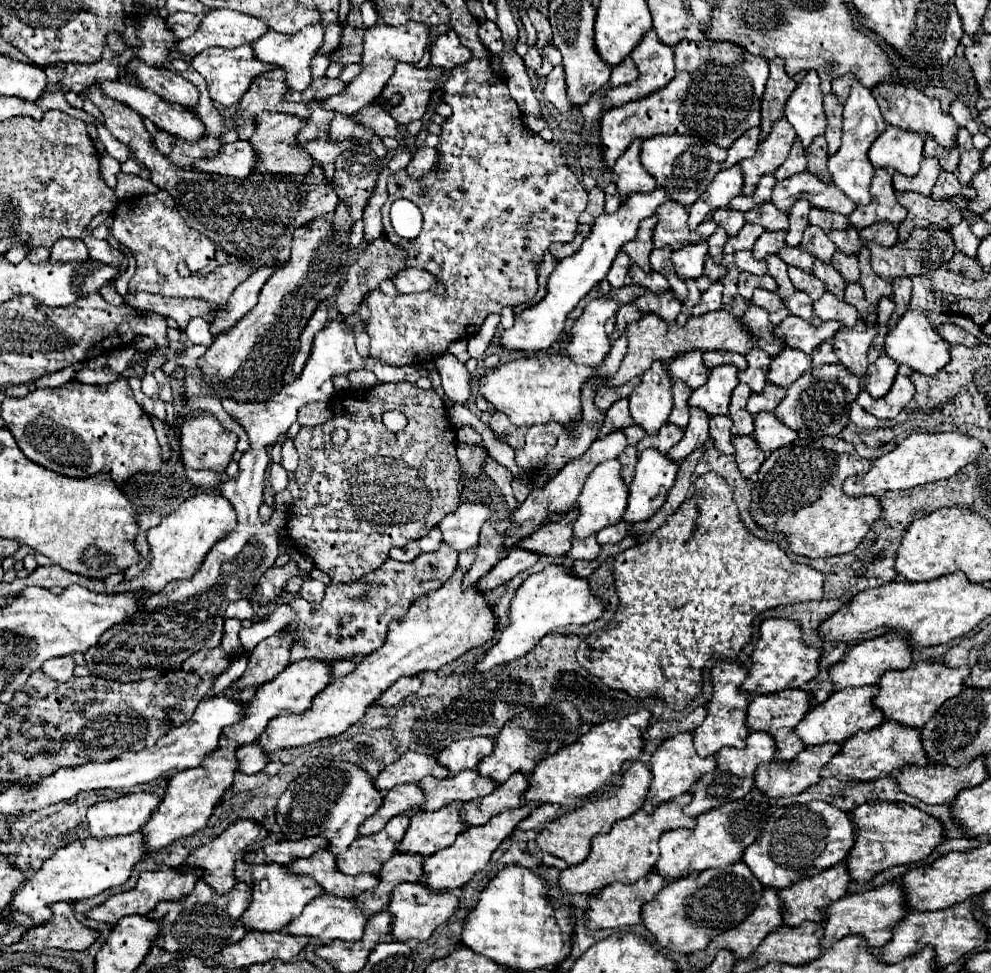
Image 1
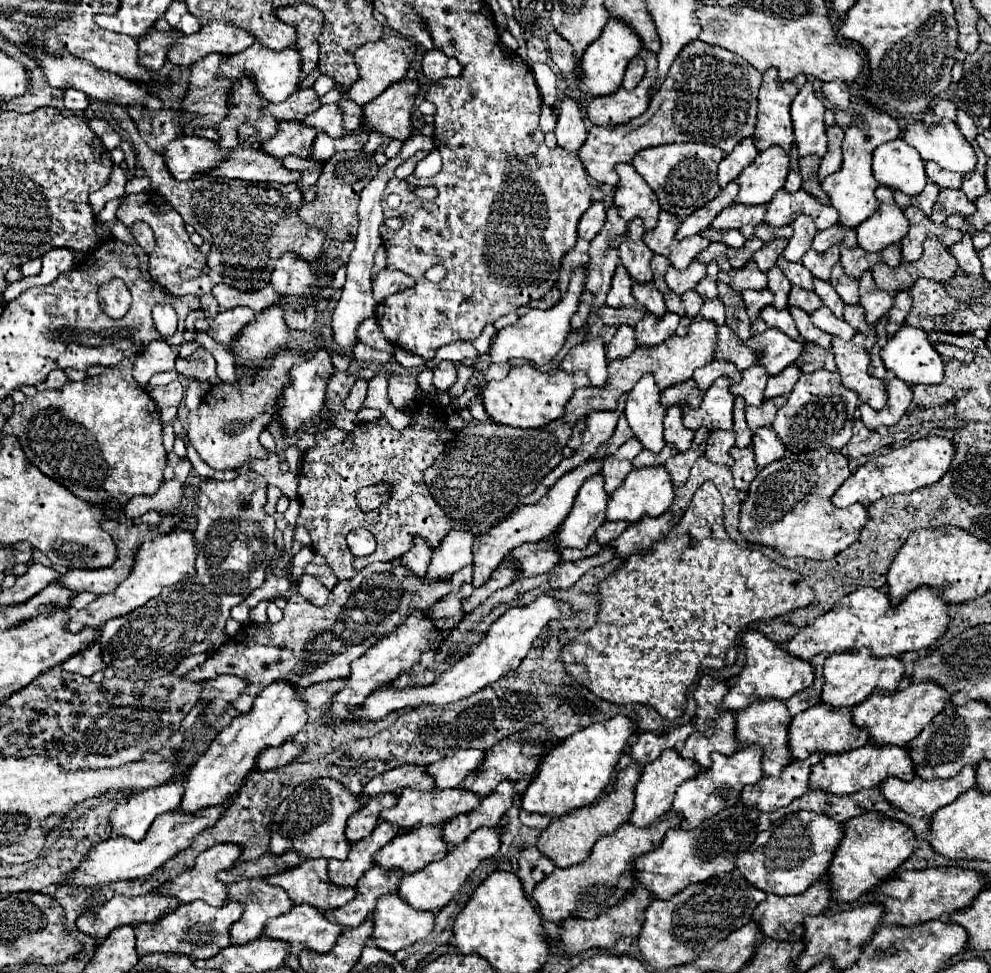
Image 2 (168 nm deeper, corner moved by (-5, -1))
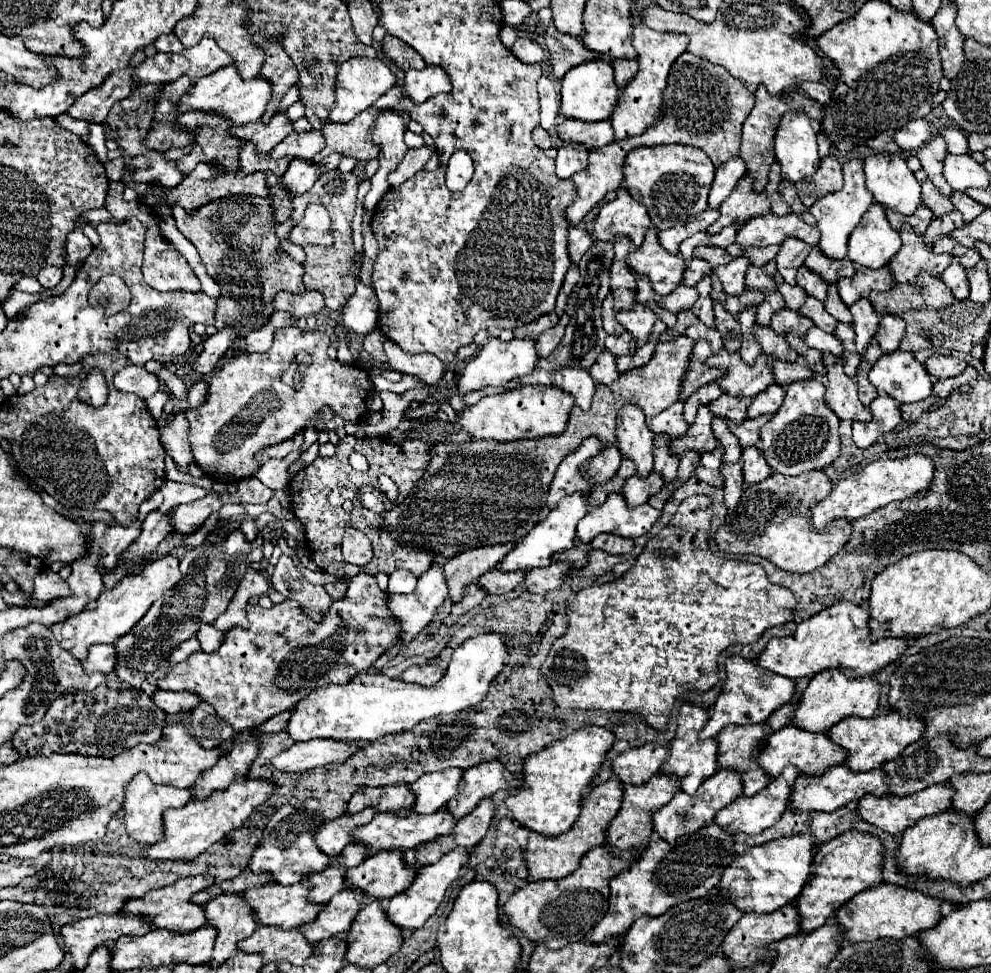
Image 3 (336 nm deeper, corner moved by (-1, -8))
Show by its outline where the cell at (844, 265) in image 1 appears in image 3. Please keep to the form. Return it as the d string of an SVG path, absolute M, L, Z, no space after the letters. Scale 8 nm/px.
M829 285L829 297L825 301L825 309L841 323L851 323L851 313L849 309L841 303L839 293L837 293L837 285Z

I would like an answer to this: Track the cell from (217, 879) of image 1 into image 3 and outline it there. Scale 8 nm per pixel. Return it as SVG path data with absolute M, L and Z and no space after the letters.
M211 867L205 875L177 879L175 883L171 883L171 885L167 885L167 887L149 891L145 897L129 899L121 911L127 913L127 915L145 917L145 919L149 919L157 929L167 929L167 931L171 931L171 933L191 933L191 931L195 931L195 929L199 929L199 927L205 925L205 915L203 915L203 907L191 903L189 897L193 897L197 891L203 891L203 889L207 889L211 883L215 883L213 873L215 873L215 869Z

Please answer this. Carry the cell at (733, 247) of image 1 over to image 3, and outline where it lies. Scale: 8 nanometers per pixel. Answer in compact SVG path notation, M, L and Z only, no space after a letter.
M737 257L729 265L715 269L715 275L719 277L723 285L723 293L727 295L741 295L745 291L745 271L749 267L749 259Z

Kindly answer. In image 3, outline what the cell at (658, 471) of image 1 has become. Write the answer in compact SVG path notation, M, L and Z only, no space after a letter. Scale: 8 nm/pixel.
M613 493L605 505L591 509L591 513L587 513L581 523L577 523L577 537L583 543L591 543L599 533L613 533L635 539L645 535L659 519L659 515L661 511L647 503L637 509L629 509L625 505L625 497L621 497L621 493Z

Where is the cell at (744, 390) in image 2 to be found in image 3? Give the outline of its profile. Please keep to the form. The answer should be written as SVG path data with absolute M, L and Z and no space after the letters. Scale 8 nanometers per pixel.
M721 395L719 399L711 401L707 407L709 407L709 411L715 417L723 417L729 423L737 423L739 425L741 421L747 419L745 413L747 413L749 401L751 401L751 397L745 397L745 401L741 401L739 397L725 397L725 395Z

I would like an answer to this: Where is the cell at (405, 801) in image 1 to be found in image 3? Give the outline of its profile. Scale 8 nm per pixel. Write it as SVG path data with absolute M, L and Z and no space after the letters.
M363 809L361 813L355 813L355 815L343 815L333 821L325 821L321 829L315 833L317 847L329 857L337 857L345 845L353 843L351 829L359 825L367 825L373 819L373 815L375 815L375 809Z

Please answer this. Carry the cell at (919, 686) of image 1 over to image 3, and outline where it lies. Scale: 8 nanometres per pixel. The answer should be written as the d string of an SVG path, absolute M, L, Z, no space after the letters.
M887 713L887 715L879 715L879 717L871 717L871 719L861 719L861 717L851 719L849 717L849 719L833 725L833 729L827 731L827 737L845 749L845 753L847 753L845 765L853 773L861 773L861 771L877 769L883 763L899 757L899 753L907 745L911 745L923 737L923 731L925 731L923 727L925 727L925 723L921 719L901 717L899 713Z

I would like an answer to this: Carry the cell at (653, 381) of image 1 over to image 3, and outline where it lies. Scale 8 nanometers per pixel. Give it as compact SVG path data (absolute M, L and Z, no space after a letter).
M625 405L625 409L617 413L615 435L617 435L617 445L621 455L635 463L637 477L647 479L649 473L653 471L653 433L649 433L649 427L645 425L645 415L641 413L641 409L637 409L637 405Z

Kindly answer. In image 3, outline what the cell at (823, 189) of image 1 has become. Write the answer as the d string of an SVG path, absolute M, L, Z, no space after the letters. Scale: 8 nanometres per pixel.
M789 213L785 217L755 217L743 225L735 237L735 243L741 247L767 247L781 245L787 237L797 237L807 245L817 245L817 227L807 225L799 215Z

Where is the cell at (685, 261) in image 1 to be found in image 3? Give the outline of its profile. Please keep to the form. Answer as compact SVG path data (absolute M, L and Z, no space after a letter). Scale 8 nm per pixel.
M679 285L673 293L669 293L667 297L663 297L659 301L659 305L671 313L681 313L693 307L693 303L697 301L697 291L689 289L687 285Z

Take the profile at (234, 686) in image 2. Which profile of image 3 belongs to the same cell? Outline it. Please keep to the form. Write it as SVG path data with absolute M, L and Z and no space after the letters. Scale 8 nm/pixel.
M157 689L151 699L165 713L183 713L183 711L191 711L191 709L195 709L195 705L199 705L199 701L193 697L193 693L185 693L185 691Z

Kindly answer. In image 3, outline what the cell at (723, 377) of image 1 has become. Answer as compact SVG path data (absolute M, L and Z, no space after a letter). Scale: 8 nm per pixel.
M701 405L701 409L697 411L697 417L695 417L695 423L689 427L685 437L679 437L677 441L669 443L669 451L673 455L683 455L685 451L709 453L715 447L719 447L717 439L711 433L711 421L713 421L713 413L709 413L709 409L705 405Z

